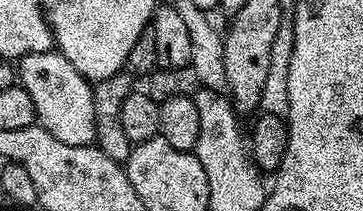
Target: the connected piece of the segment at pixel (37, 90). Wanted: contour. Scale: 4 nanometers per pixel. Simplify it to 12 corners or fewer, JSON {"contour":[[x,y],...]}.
{"contour":[[55,49],[19,59],[36,121],[95,143],[94,86]]}

